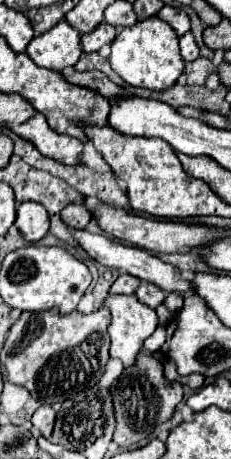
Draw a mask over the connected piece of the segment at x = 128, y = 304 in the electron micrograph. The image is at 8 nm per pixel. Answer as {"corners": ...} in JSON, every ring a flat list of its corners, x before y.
{"corners":[[108,294,104,306,112,312,110,334,110,356,122,360,124,366,134,364,142,342,156,330,156,312,142,304,136,296]]}

